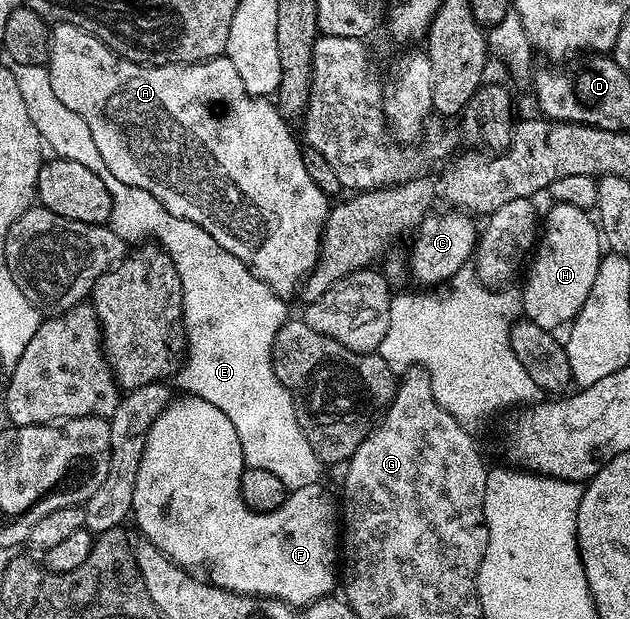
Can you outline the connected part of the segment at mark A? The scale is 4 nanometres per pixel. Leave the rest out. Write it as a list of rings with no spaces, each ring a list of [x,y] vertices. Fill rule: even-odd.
[[[56,23],[50,27],[48,70],[56,98],[64,105],[68,105],[72,113],[84,117],[88,130],[92,132],[92,141],[96,141],[100,158],[103,159],[104,165],[108,165],[108,170],[111,171],[112,177],[116,177],[116,181],[124,181],[124,185],[132,185],[136,189],[144,189],[152,193],[152,197],[156,197],[156,201],[160,201],[160,205],[164,205],[168,213],[200,225],[200,229],[204,229],[204,233],[208,233],[212,241],[228,249],[232,257],[240,257],[240,261],[246,263],[247,269],[271,287],[281,299],[289,300],[290,294],[293,291],[295,294],[301,288],[306,276],[318,264],[318,251],[322,247],[322,230],[332,203],[328,195],[322,192],[320,186],[309,177],[308,170],[304,167],[303,148],[296,135],[294,140],[294,135],[290,132],[291,124],[280,114],[277,106],[269,98],[258,98],[248,93],[232,61],[219,57],[206,59],[202,63],[169,63],[159,67],[146,67],[142,63],[133,63],[120,57],[111,47],[101,43],[95,35],[88,34],[76,25]]]

